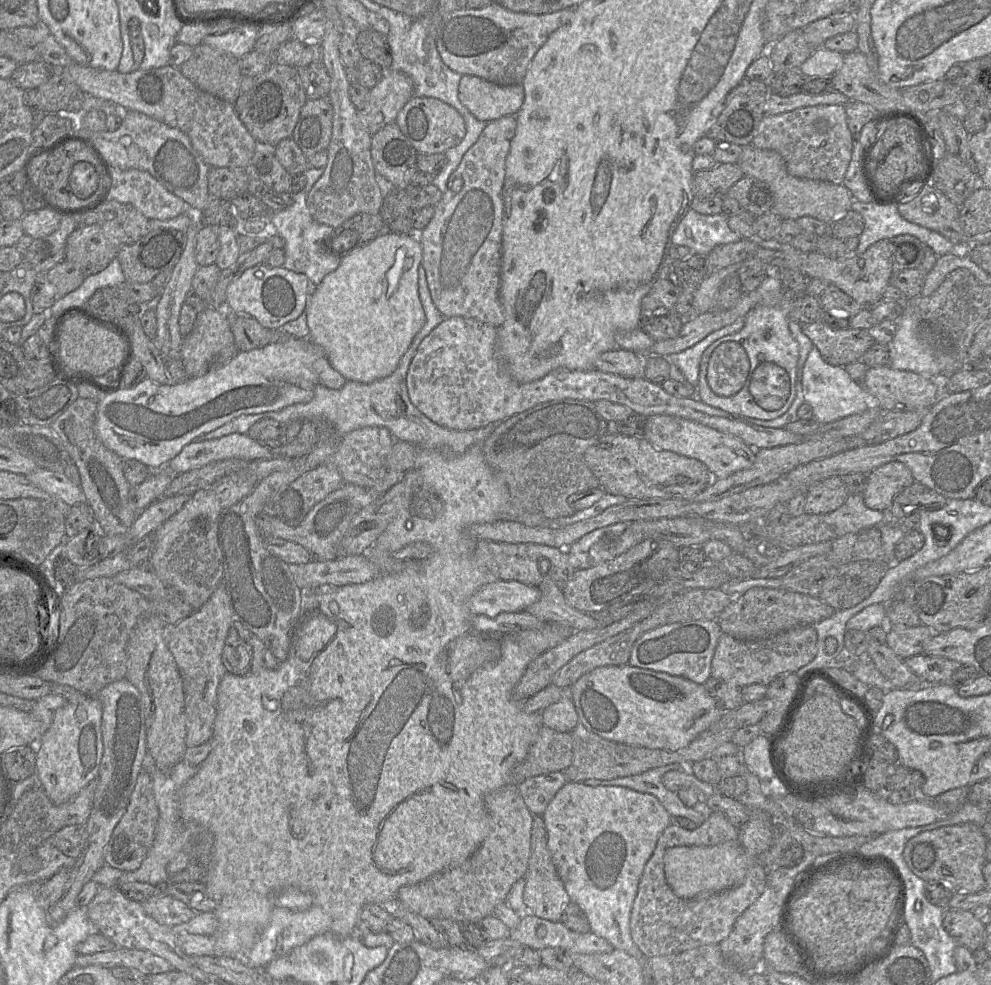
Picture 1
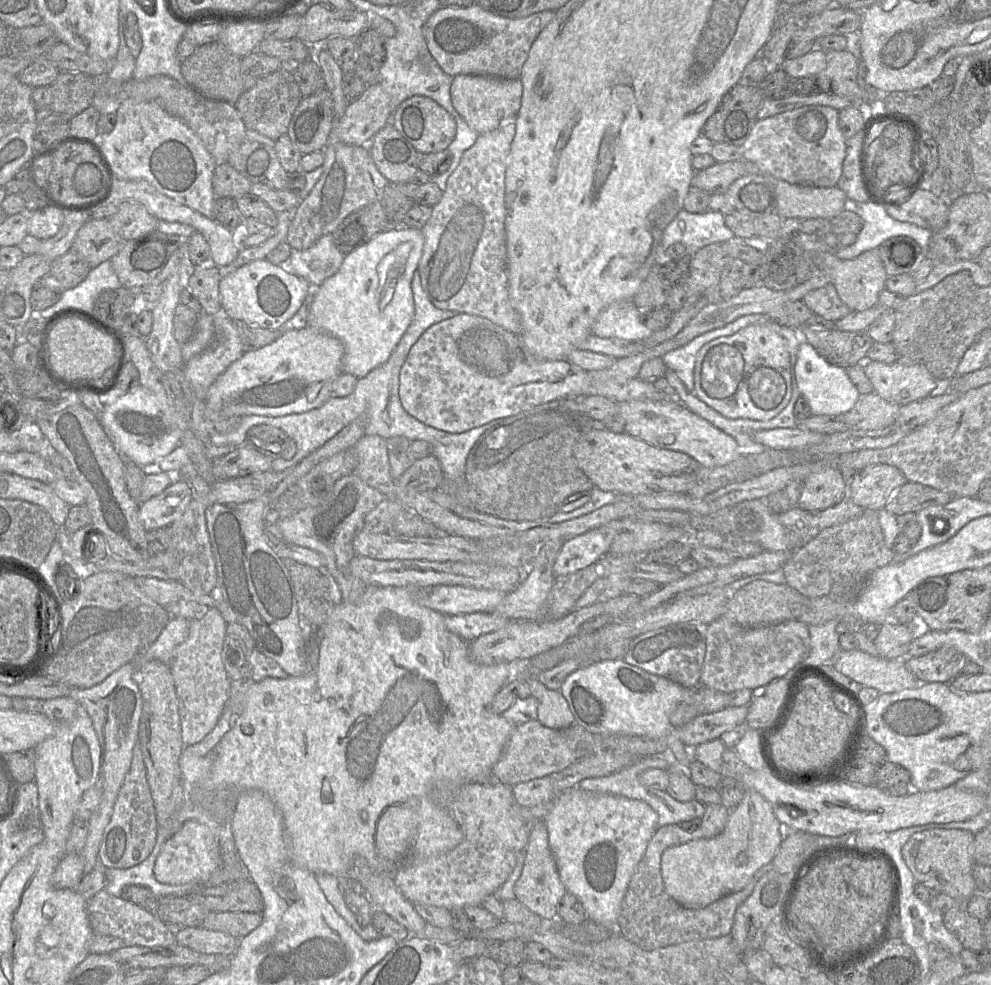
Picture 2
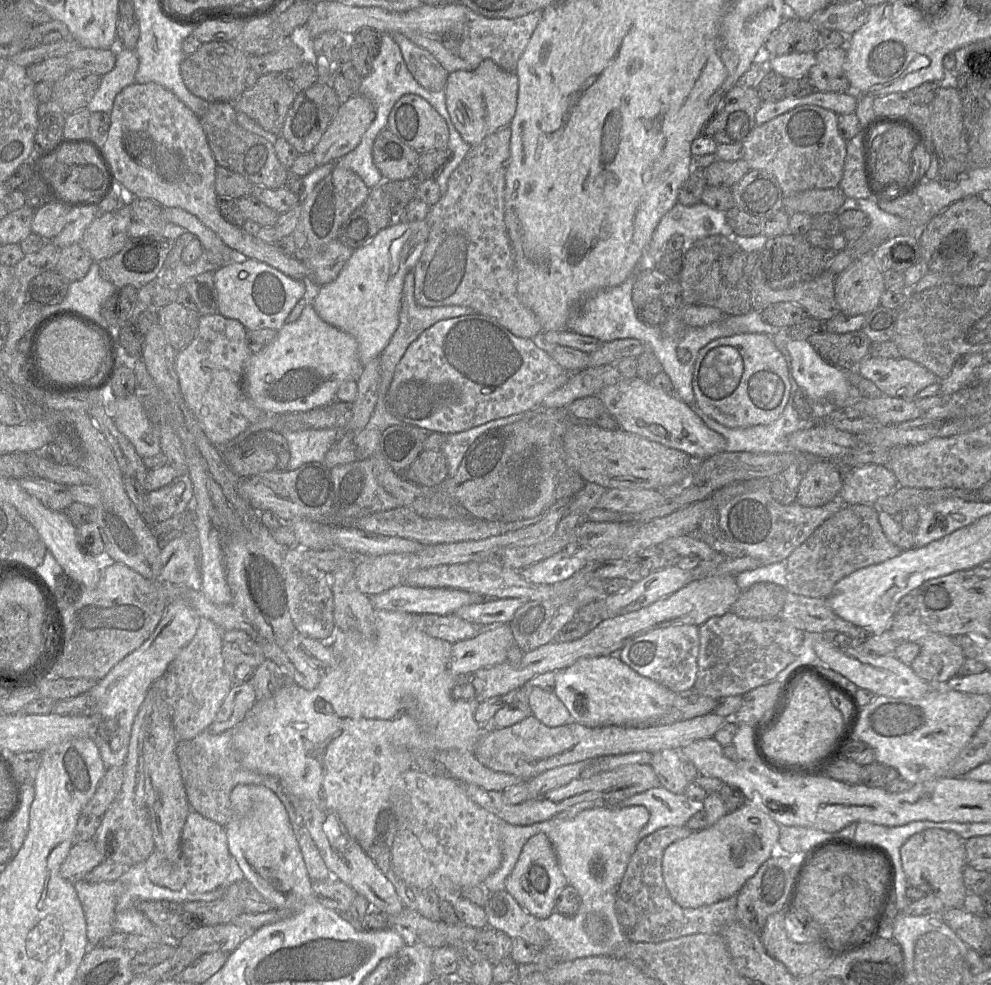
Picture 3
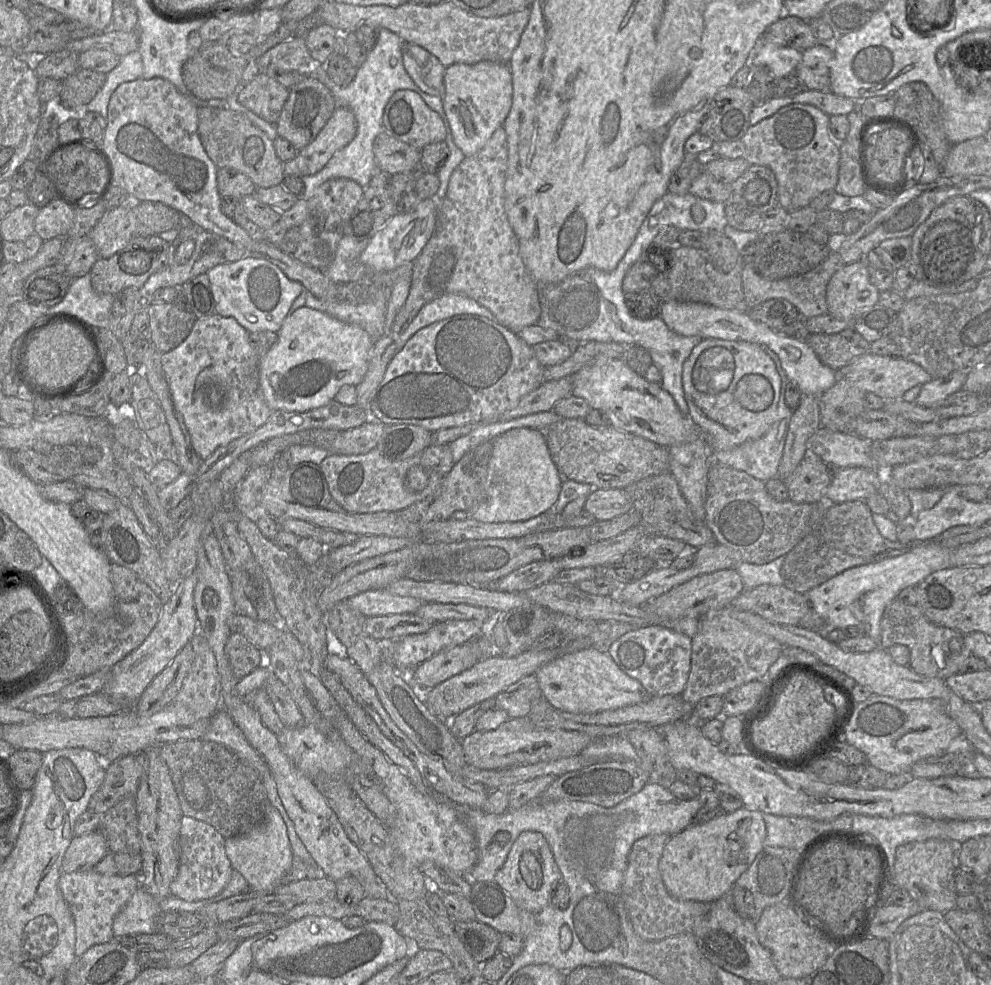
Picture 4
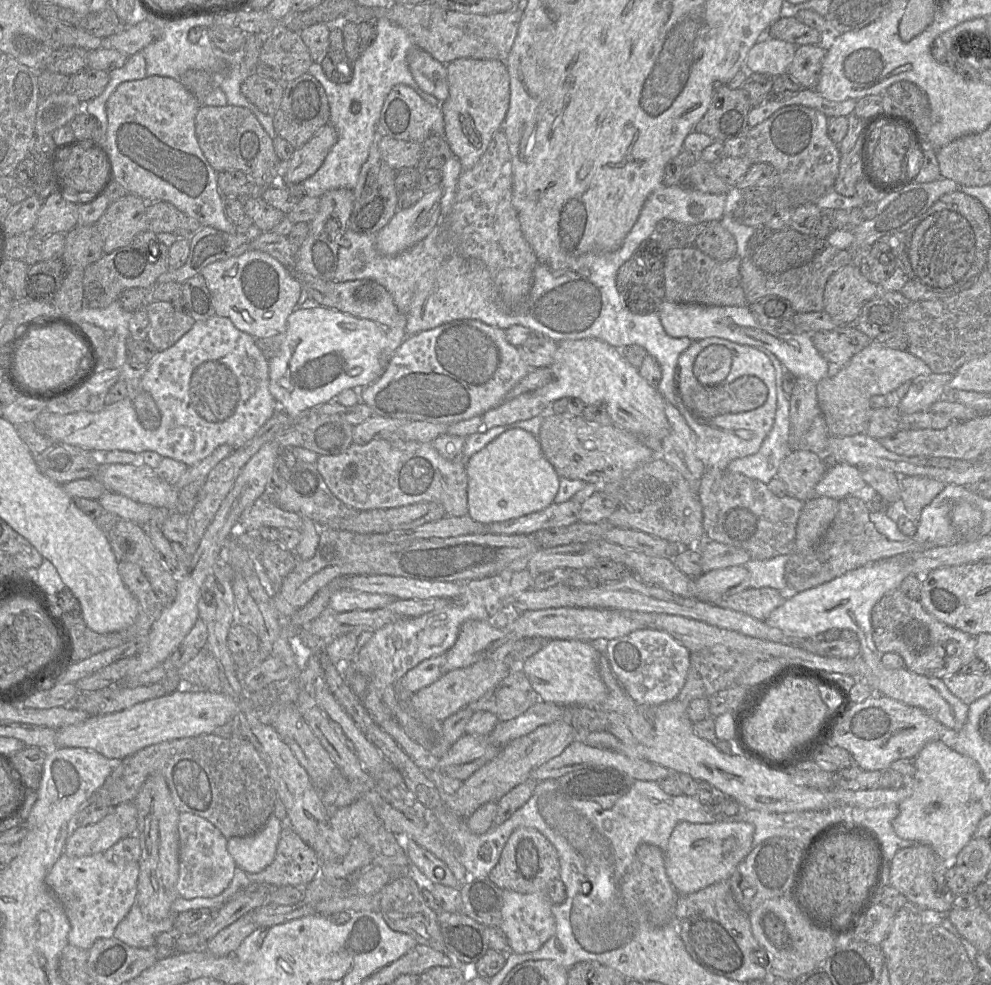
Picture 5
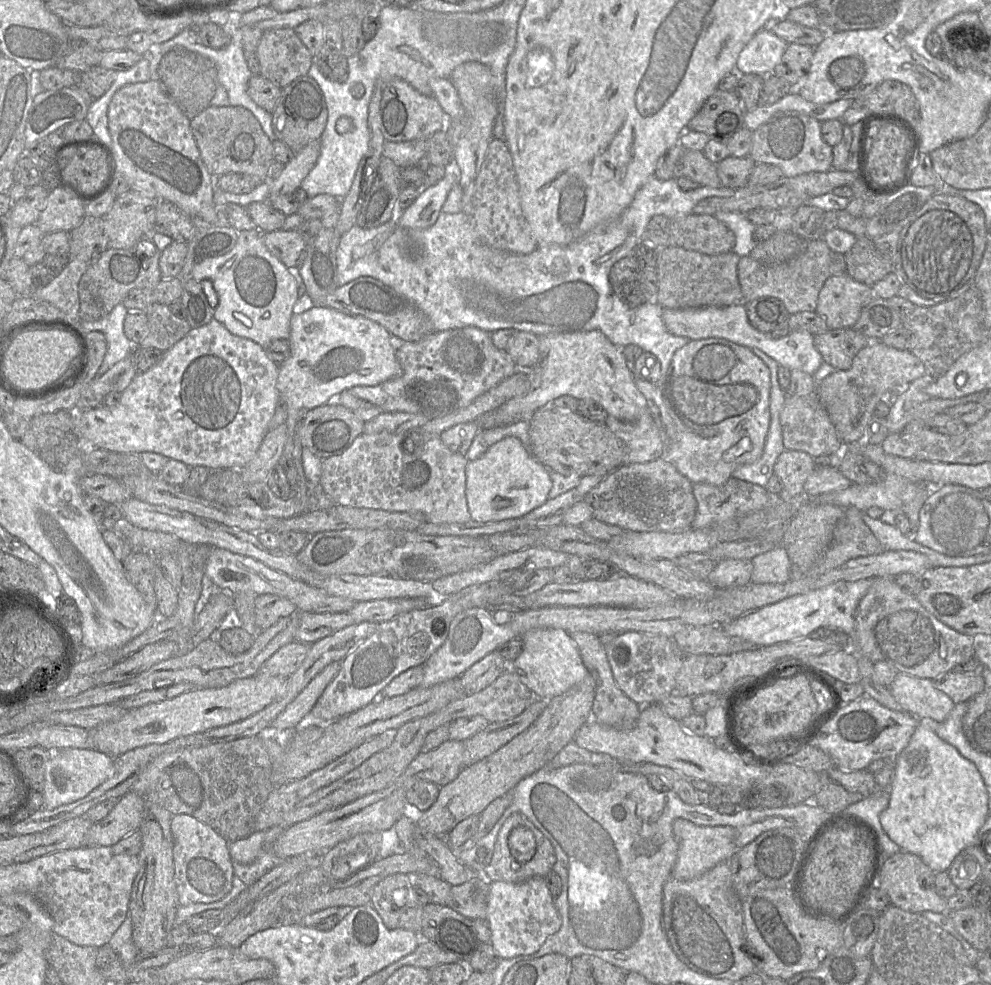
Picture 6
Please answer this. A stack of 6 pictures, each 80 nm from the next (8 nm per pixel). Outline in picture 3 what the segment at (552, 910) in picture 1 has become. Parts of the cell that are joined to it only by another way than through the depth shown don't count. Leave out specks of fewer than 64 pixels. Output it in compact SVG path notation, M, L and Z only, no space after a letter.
M538 833L530 837L523 846L511 874L506 879L505 891L512 895L526 912L538 919L545 919L555 911L556 900L567 885L567 879L560 869L548 835Z

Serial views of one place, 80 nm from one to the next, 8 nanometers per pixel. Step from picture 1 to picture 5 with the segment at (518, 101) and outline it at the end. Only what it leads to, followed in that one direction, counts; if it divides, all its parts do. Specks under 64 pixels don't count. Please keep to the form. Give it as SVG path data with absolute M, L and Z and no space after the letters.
M459 58L447 65L449 96L442 103L444 137L463 170L472 168L486 151L494 134L501 129L510 101L510 77L505 61Z

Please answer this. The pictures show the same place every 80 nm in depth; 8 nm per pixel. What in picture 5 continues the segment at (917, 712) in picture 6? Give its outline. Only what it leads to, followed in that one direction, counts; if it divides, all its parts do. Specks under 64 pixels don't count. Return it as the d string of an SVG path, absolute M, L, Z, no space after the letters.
M860 656L849 660L853 665L853 677L866 683L876 694L920 708L939 721L946 729L958 732L965 725L969 705L953 695L942 679L918 675L906 668L887 669L881 662L878 665L878 675L875 675Z

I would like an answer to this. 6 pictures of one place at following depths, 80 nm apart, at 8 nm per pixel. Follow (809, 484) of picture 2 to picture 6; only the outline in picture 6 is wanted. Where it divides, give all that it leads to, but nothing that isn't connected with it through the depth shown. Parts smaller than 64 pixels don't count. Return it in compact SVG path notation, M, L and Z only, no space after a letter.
M784 450L774 464L774 474L784 488L784 497L804 496L804 483L817 466L817 461L803 451Z

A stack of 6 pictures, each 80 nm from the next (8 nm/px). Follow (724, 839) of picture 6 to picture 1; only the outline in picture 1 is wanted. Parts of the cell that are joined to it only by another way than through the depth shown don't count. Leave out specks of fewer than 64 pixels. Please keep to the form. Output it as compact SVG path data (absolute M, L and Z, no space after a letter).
M742 762L737 775L743 776L747 782L746 791L737 800L750 810L749 820L739 827L739 836L735 841L730 841L716 846L677 846L669 848L664 854L665 879L673 893L682 899L692 899L697 896L716 894L741 884L751 864L758 862L758 857L767 851L775 840L775 827L772 818L765 812L765 800L768 798L761 789L759 777Z

